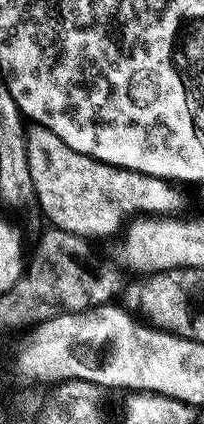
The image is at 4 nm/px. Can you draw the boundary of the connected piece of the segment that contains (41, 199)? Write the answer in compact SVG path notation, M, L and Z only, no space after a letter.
M40 127L30 128L27 136L29 139L27 167L31 167L31 183L35 187L37 196L35 205L36 208L41 208L42 215L49 220L48 224L52 228L62 229L86 239L109 237L112 233L119 232L118 234L120 234L123 226L134 215L169 215L172 214L169 213L172 209L177 209L181 205L180 195L173 190L176 188L170 182L162 181L159 177L147 177L130 169L116 169L113 165L105 165L93 157L71 151L65 143L55 135L51 135L51 131Z

